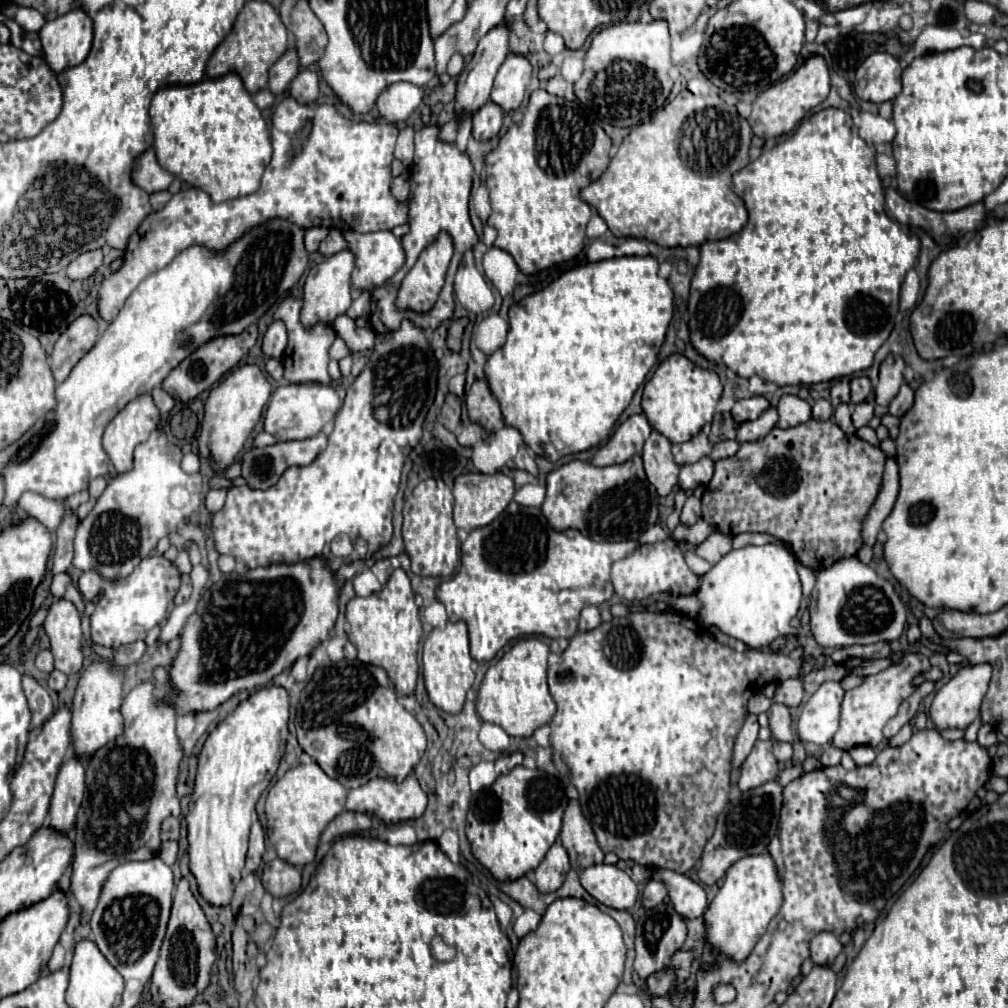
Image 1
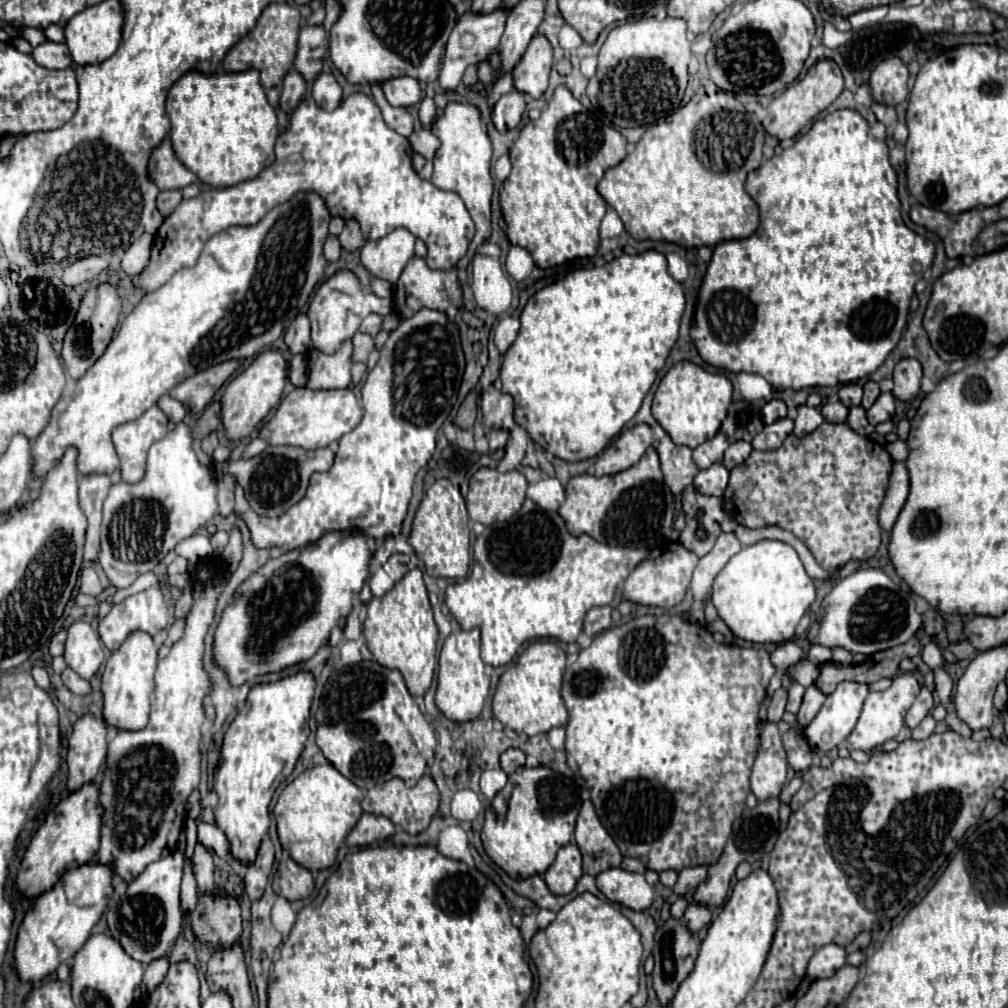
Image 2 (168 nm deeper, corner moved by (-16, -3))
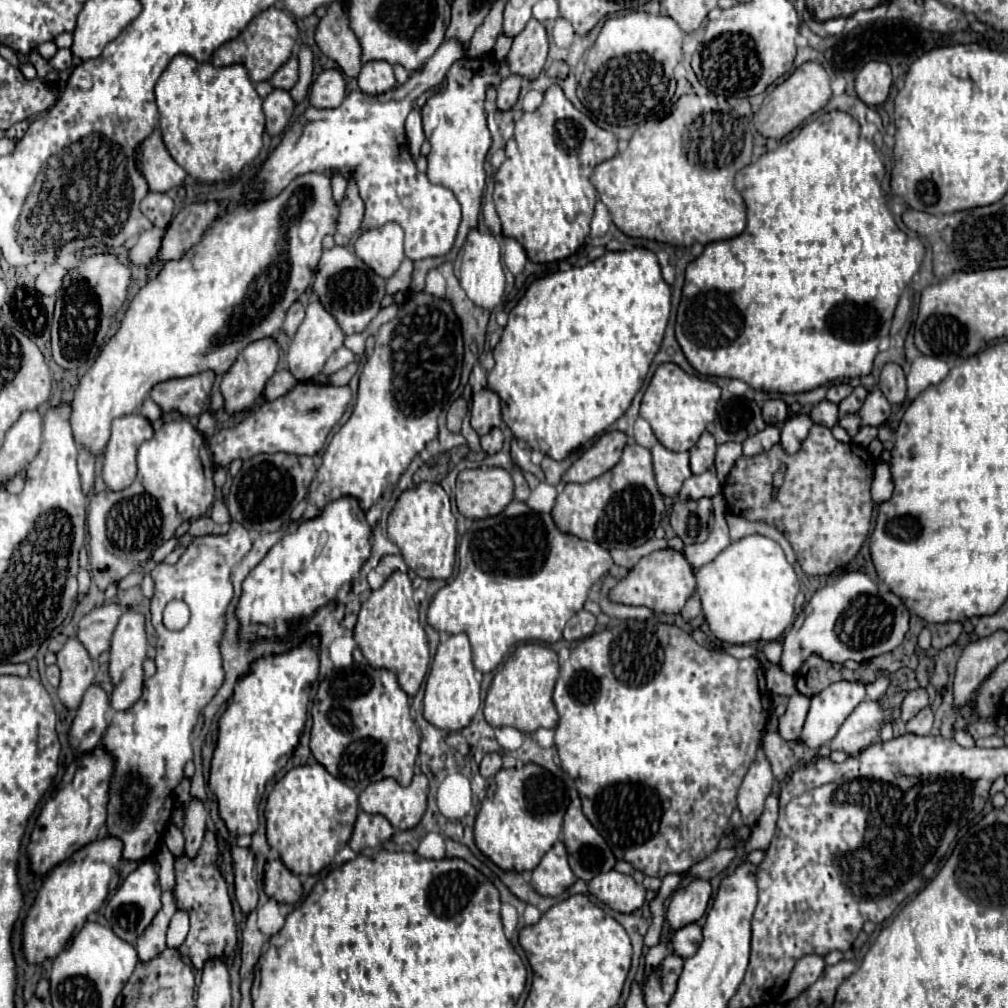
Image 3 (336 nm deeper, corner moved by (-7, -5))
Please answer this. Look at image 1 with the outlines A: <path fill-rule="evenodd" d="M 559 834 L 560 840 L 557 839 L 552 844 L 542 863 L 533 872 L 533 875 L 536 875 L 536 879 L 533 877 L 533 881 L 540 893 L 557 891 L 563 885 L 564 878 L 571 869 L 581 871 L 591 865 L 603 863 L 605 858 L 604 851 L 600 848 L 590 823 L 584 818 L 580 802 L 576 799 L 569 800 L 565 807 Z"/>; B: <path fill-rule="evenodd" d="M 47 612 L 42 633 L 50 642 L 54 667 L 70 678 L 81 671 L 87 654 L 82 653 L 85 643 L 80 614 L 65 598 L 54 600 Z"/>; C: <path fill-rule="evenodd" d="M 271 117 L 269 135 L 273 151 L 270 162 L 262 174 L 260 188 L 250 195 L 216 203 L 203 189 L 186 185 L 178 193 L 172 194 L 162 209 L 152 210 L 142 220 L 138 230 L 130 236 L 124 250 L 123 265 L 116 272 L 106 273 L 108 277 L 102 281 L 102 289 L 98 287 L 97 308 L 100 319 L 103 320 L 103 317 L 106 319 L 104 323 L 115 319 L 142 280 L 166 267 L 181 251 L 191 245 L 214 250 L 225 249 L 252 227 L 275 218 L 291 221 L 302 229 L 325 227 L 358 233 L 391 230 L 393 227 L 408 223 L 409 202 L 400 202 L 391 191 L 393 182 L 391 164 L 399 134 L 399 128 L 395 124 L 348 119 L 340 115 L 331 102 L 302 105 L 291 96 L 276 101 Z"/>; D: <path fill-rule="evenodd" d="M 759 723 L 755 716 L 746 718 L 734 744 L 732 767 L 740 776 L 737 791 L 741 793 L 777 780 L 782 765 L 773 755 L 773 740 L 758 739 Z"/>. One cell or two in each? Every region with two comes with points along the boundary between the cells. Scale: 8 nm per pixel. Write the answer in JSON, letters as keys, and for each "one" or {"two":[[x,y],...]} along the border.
{"A":{"two":[[560,840],[568,855],[571,868]]},"B":"one","C":"one","D":{"two":[[758,739],[741,762],[737,774]]}}

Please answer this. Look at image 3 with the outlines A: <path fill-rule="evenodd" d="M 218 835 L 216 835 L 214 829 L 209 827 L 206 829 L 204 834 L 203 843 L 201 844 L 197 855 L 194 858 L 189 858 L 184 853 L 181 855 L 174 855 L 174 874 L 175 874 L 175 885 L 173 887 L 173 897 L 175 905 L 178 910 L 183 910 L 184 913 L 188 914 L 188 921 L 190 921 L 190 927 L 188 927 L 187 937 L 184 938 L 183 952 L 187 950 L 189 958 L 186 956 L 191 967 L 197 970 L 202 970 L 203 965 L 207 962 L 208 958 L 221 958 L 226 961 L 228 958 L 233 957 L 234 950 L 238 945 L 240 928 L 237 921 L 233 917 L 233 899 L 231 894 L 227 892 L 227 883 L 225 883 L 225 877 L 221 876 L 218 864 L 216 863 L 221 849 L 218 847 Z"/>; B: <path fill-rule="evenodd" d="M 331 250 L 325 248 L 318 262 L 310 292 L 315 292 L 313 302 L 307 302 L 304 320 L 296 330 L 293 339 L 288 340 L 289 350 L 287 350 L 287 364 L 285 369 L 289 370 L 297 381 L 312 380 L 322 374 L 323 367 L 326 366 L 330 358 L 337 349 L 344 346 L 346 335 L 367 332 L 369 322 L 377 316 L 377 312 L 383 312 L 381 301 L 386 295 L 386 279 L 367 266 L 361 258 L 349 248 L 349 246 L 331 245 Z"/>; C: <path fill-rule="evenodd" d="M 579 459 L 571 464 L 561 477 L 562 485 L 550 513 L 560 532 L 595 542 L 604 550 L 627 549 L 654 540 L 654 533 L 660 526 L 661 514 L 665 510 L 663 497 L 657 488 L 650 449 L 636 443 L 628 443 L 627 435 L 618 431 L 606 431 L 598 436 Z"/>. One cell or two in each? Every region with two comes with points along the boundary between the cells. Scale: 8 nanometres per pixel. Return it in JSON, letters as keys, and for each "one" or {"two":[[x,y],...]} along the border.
{"A":"one","B":{"two":[[314,298],[331,316],[346,334]]},"C":{"two":[[628,444],[622,449],[618,460],[603,473],[586,482],[562,484]]}}

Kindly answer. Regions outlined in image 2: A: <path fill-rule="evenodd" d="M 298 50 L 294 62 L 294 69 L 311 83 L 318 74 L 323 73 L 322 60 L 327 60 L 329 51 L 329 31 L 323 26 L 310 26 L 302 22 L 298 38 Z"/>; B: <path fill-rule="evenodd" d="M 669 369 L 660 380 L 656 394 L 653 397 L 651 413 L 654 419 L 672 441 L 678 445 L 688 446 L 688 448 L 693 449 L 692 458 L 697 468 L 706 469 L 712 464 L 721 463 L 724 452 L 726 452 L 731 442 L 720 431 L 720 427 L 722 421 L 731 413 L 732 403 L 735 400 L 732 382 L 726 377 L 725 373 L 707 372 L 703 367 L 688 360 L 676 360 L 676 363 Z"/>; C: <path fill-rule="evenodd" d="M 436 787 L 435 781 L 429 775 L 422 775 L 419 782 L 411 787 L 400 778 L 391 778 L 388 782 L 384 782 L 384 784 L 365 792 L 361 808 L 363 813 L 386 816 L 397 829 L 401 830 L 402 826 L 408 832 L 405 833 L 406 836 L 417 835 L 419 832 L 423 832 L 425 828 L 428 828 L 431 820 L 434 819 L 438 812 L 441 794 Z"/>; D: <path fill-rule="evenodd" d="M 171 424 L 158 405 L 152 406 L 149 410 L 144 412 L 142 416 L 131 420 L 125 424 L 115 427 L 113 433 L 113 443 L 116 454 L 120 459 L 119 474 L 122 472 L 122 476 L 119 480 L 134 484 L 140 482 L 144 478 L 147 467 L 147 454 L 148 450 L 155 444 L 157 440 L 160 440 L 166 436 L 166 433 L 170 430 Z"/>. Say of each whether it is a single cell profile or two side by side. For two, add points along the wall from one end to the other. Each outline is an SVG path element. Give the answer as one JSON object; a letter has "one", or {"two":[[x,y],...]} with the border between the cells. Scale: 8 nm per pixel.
{"A":"one","B":{"two":[[719,431],[711,438],[692,448]]},"C":"one","D":"one"}

